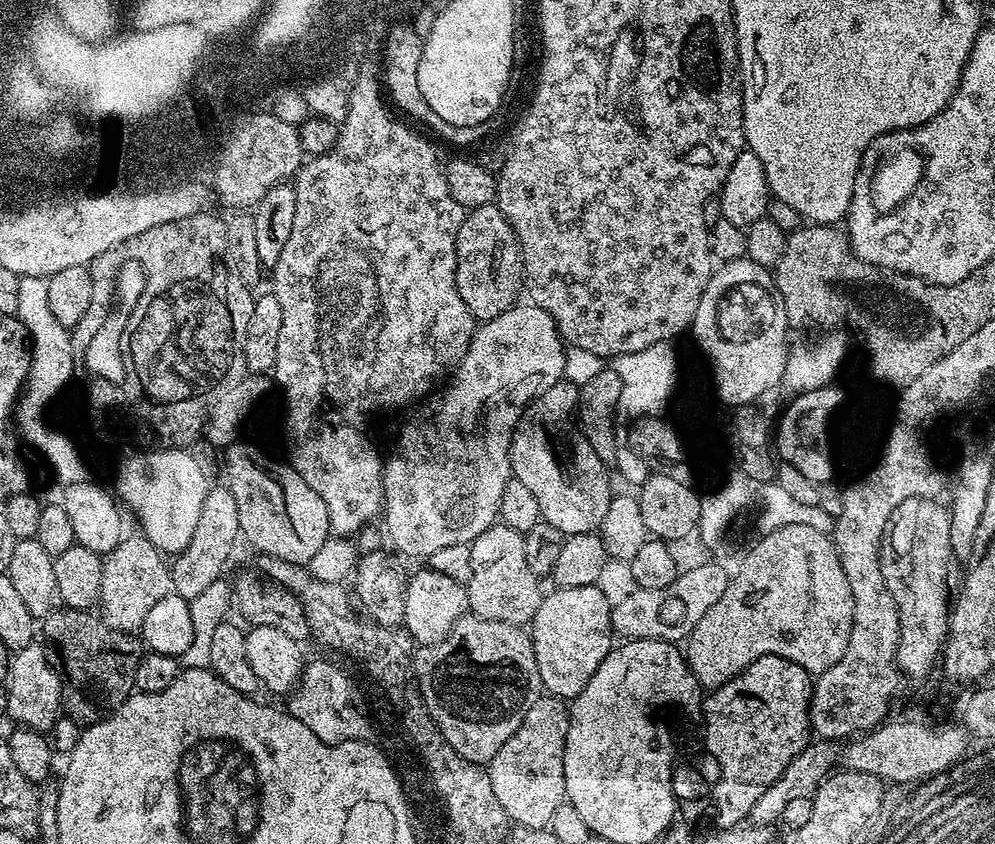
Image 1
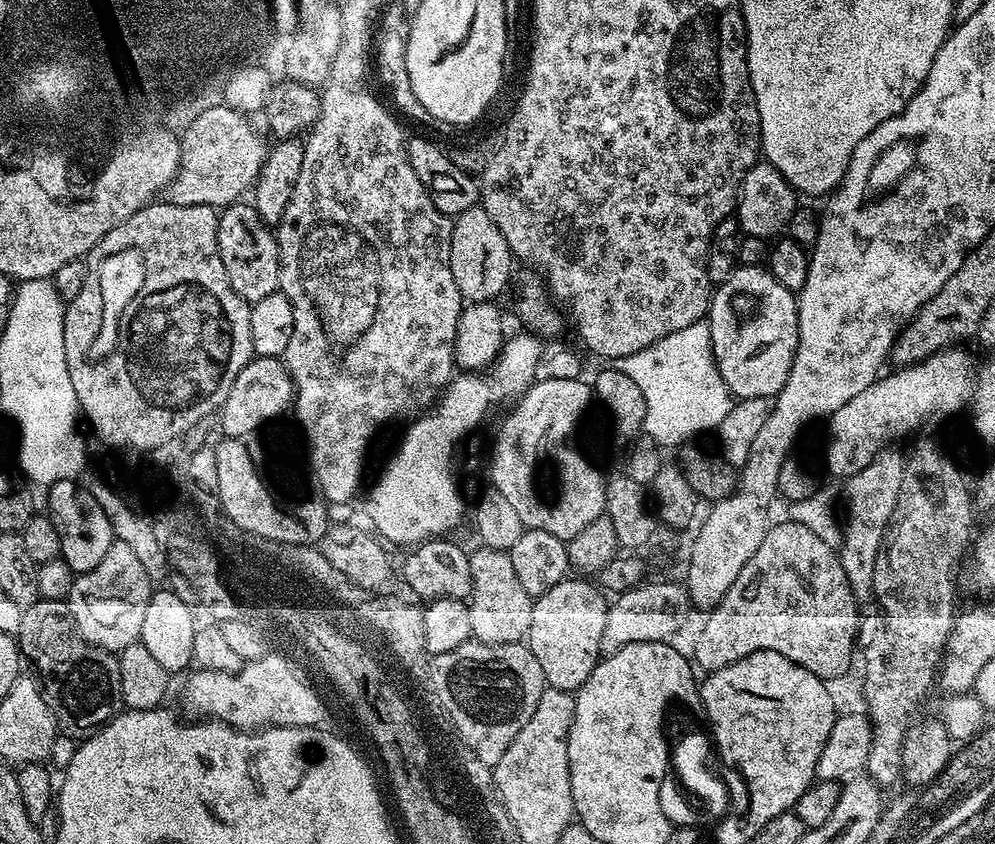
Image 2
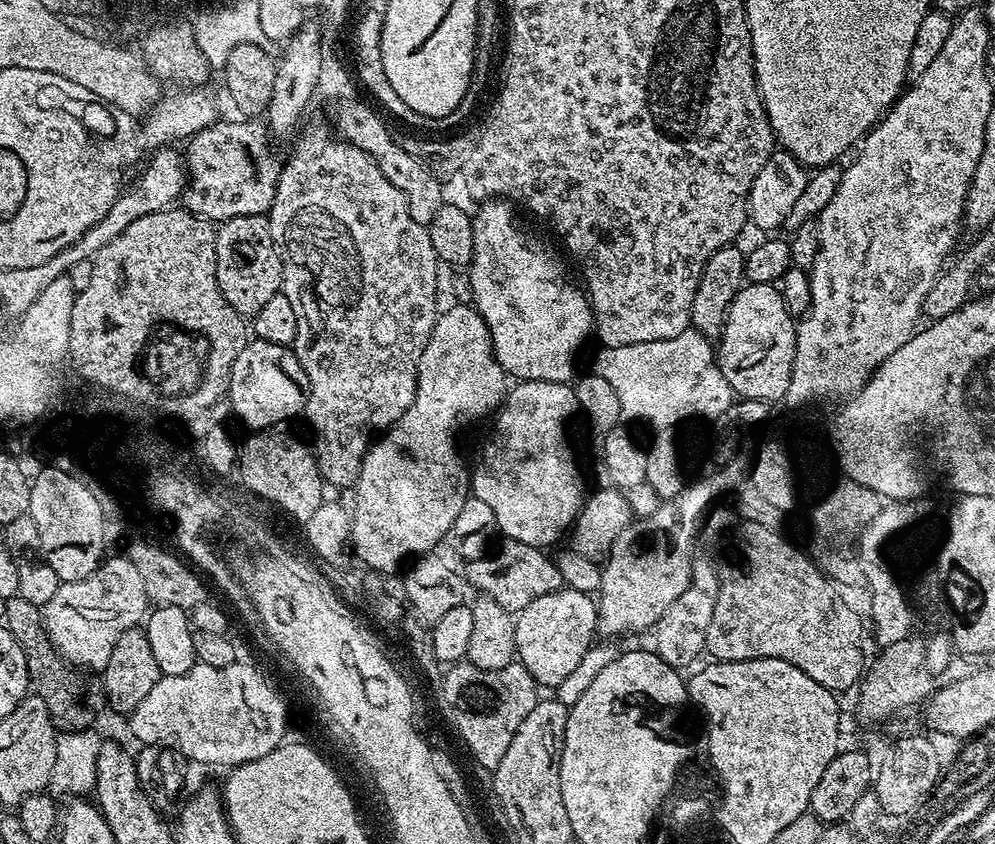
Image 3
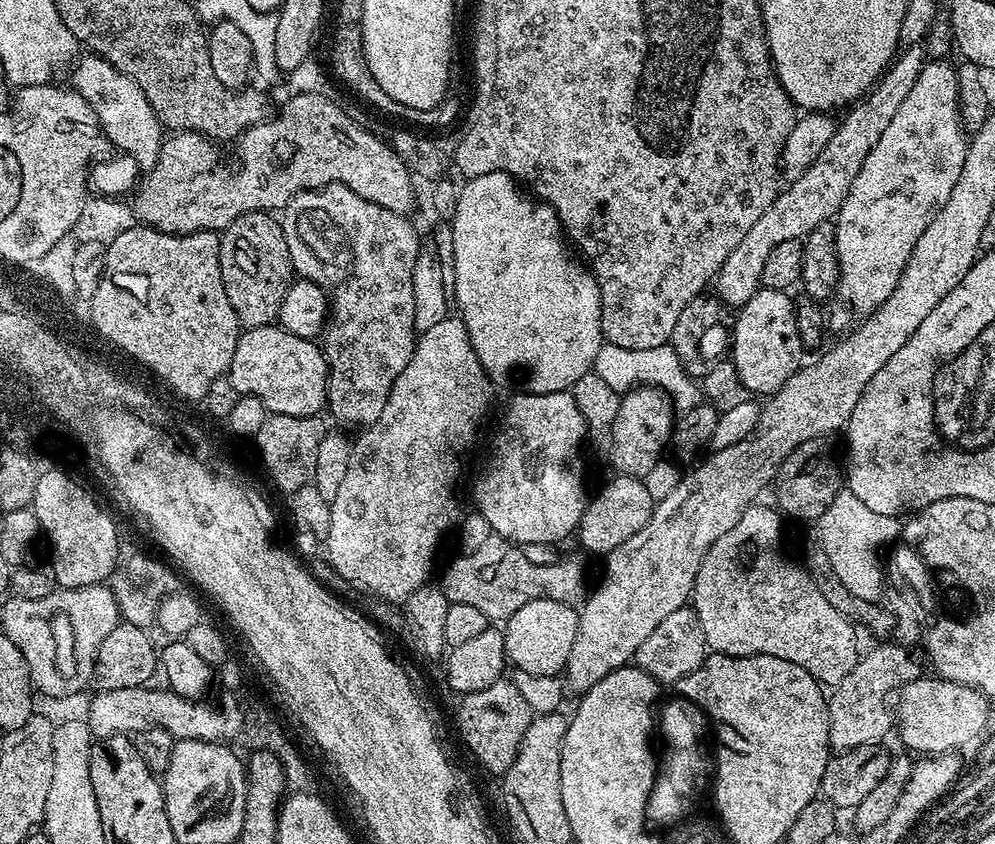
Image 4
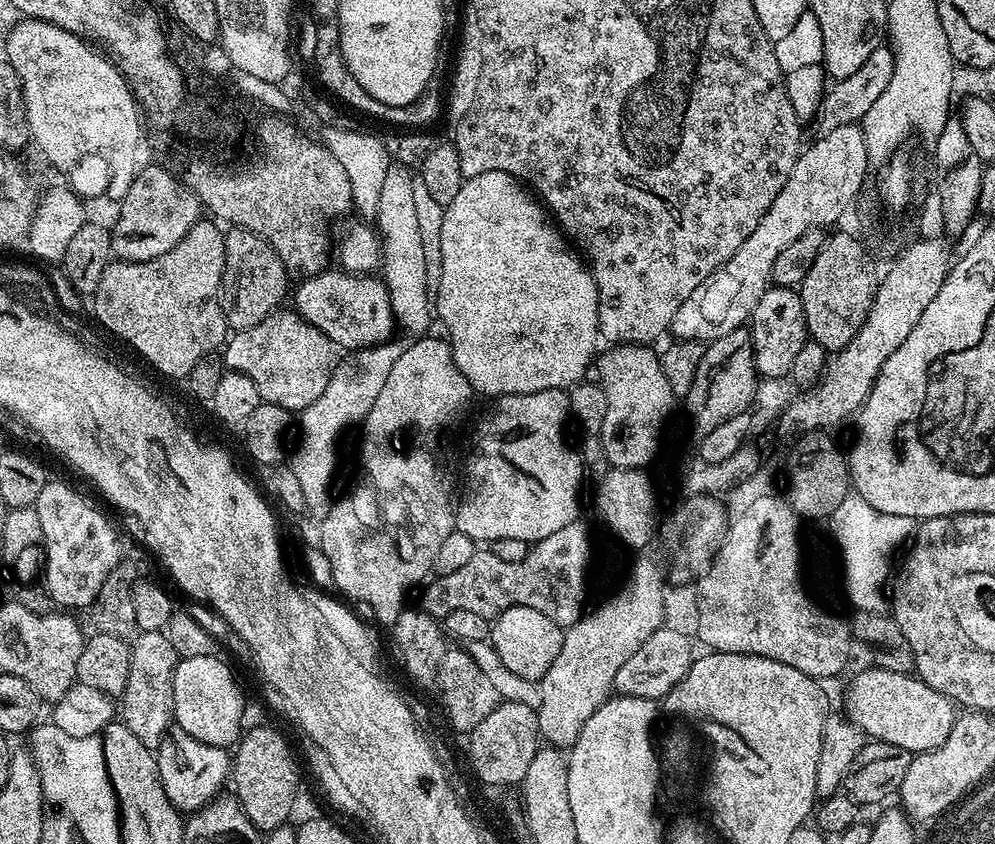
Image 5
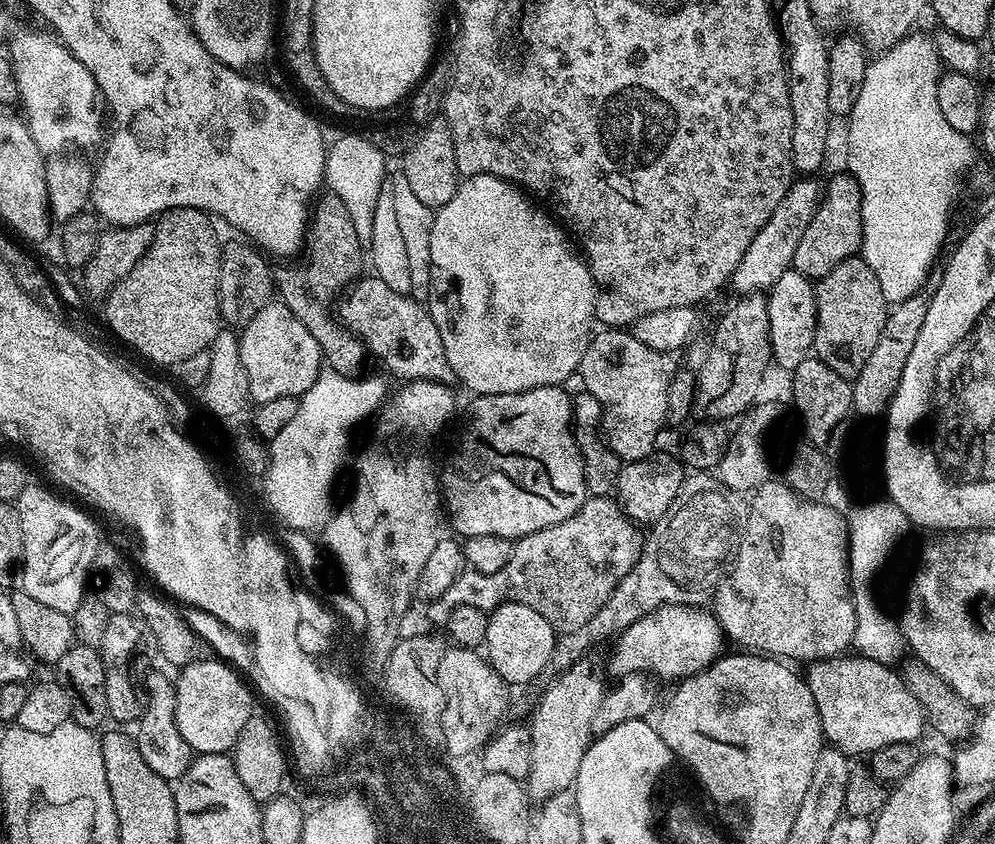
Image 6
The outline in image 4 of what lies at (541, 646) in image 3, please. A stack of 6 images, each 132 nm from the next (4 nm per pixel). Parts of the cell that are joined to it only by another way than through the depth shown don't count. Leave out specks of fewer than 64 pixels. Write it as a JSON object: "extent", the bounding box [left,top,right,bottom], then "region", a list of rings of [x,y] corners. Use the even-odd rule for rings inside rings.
{"extent":[503,600,580,676],"region":[[[553,600],[526,602],[522,610],[514,610],[512,617],[503,621],[504,655],[512,668],[526,670],[526,674],[554,676],[563,673],[578,634],[579,621],[580,613],[571,604]]]}

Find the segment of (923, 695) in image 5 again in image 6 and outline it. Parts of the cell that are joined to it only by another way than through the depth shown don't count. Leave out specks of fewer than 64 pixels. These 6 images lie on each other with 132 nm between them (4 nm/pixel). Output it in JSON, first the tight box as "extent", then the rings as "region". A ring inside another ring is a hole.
{"extent":[806,654,926,757],"region":[[[859,654],[831,656],[825,660],[813,660],[807,665],[806,679],[810,694],[814,694],[814,706],[818,706],[818,718],[822,722],[824,739],[831,747],[849,757],[863,757],[887,744],[919,741],[919,736],[926,731],[924,709],[915,700],[914,694],[907,689],[899,671],[889,665],[879,664]]]}

